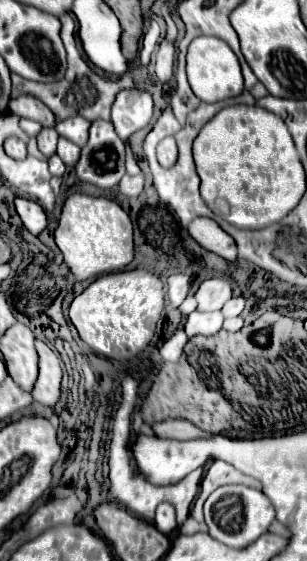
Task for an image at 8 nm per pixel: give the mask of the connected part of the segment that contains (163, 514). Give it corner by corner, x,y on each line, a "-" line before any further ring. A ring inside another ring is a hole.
160,504
158,510
156,510
154,524
156,524
156,528
158,528
162,534
174,532
174,528
178,526
178,524
176,524
176,512
174,512
174,508
172,508
170,504

